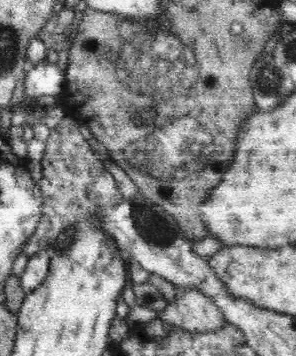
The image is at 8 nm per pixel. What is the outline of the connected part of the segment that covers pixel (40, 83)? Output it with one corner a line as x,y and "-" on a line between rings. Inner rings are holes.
40,63
26,71
23,87
24,97
35,99
41,95
62,95
65,87
65,76
60,65
54,63

